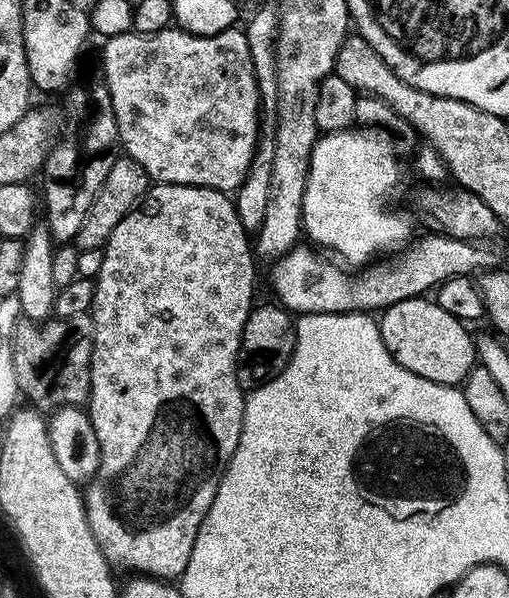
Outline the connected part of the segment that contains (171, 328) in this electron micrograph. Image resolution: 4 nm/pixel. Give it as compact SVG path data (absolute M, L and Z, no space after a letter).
M155 183L143 202L127 214L125 221L121 221L117 229L113 229L113 237L109 237L102 251L104 260L101 261L101 269L95 279L95 296L90 309L93 333L89 400L90 420L100 443L100 465L98 474L86 484L83 508L87 510L89 529L112 568L120 567L123 571L131 571L127 573L175 581L191 564L189 553L193 553L193 541L197 541L201 521L205 521L205 513L209 513L209 505L213 505L213 497L217 497L223 470L230 465L237 449L237 441L241 437L245 391L237 381L235 364L239 358L243 326L256 302L257 256L249 233L241 225L232 196L228 192L172 183Z

